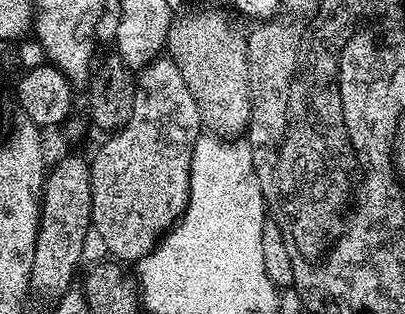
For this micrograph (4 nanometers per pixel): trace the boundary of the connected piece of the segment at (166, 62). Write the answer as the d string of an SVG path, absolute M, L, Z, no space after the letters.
M158 57L154 62L148 63L147 66L141 68L137 74L134 104L127 118L125 126L117 128L98 149L94 157L91 156L89 160L89 167L91 169L90 185L91 185L91 219L93 232L102 239L103 245L113 254L111 255L115 260L127 263L139 262L140 258L146 256L156 247L160 239L164 237L175 226L177 220L184 214L188 207L189 201L189 177L190 165L193 159L194 145L200 139L203 130L203 123L201 121L201 114L198 113L197 102L194 101L193 94L190 93L189 86L182 78L181 70L178 69L175 62L167 57Z

